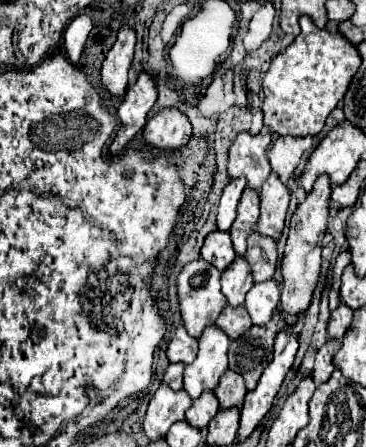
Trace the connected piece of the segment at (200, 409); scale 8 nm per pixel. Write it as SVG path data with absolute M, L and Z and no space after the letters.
M202 392L202 396L194 400L190 410L186 412L186 420L196 428L204 428L214 418L216 412L218 412L218 398L214 396L214 392Z

